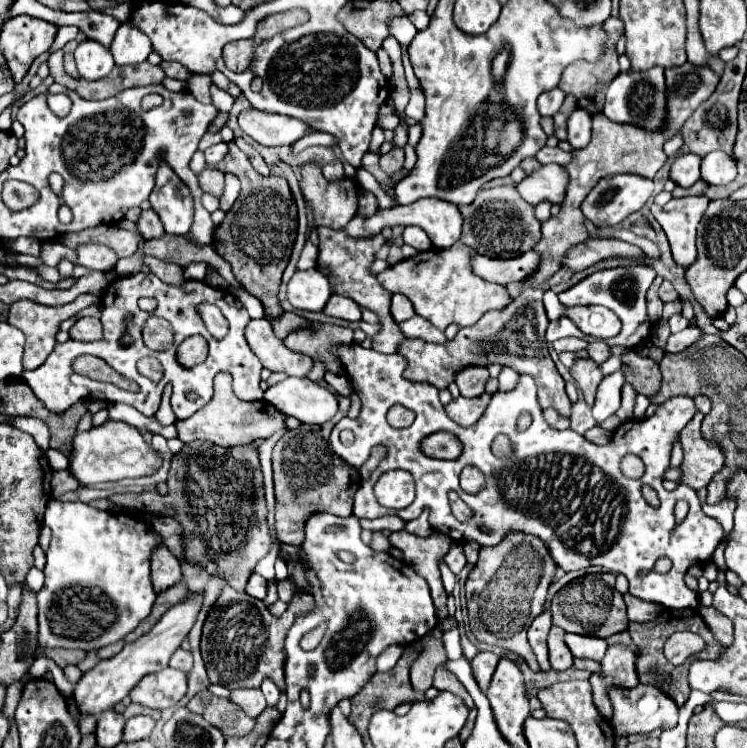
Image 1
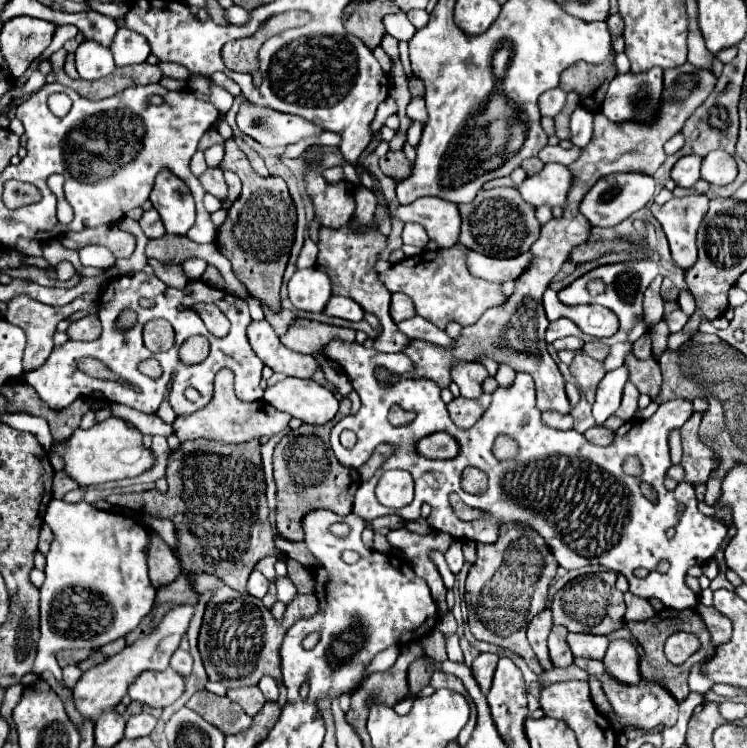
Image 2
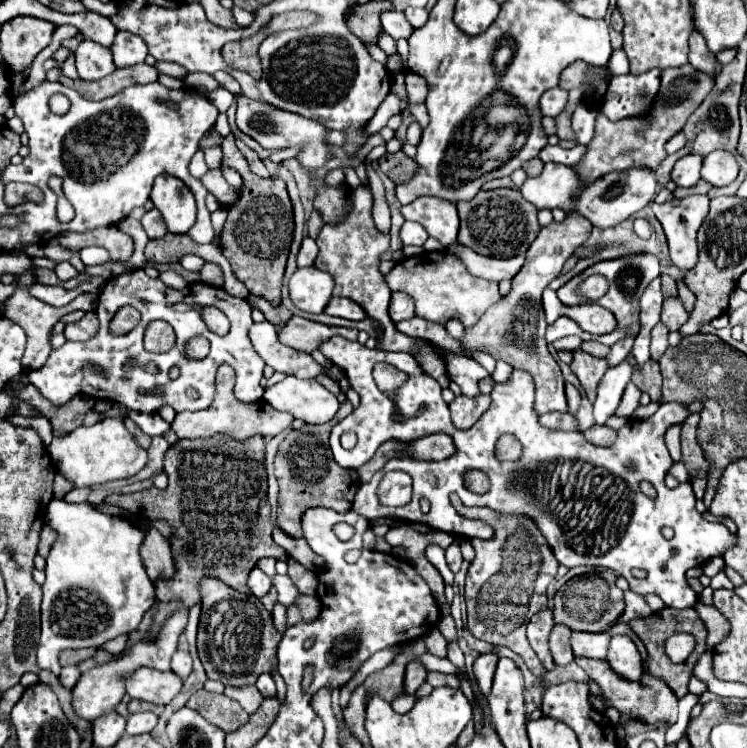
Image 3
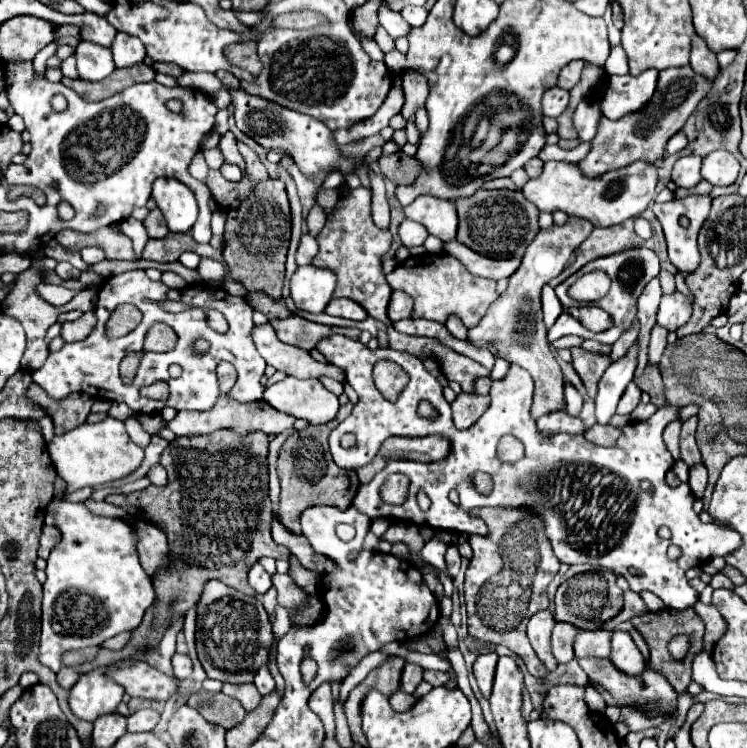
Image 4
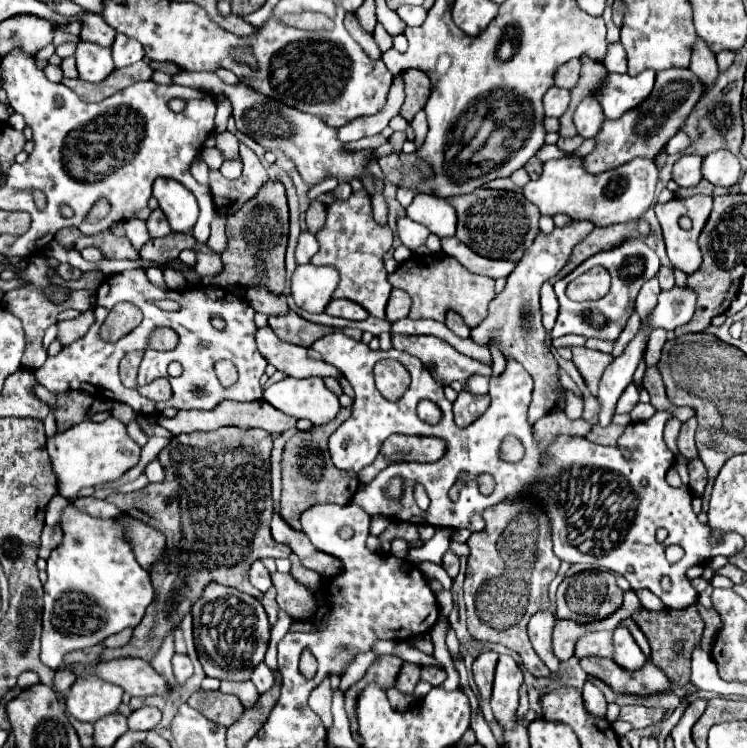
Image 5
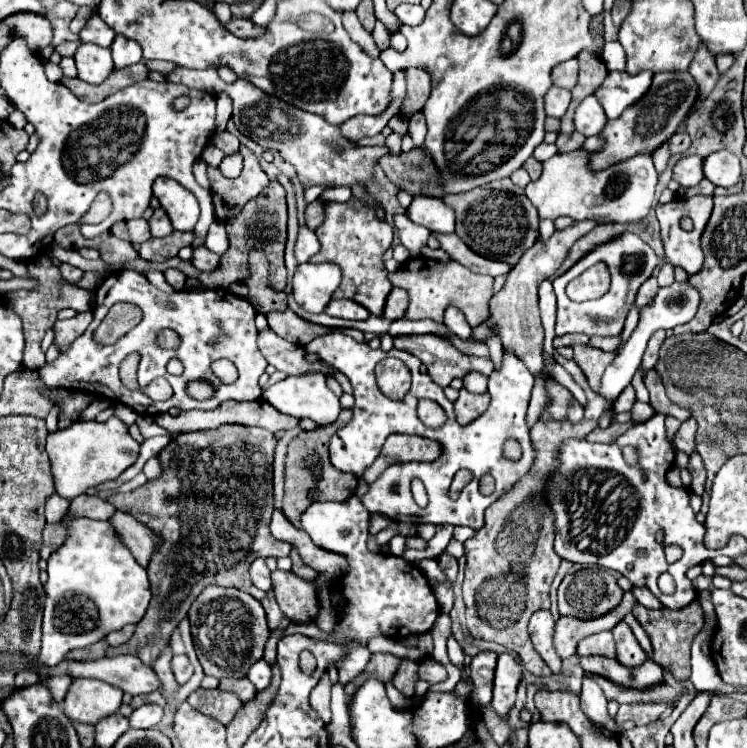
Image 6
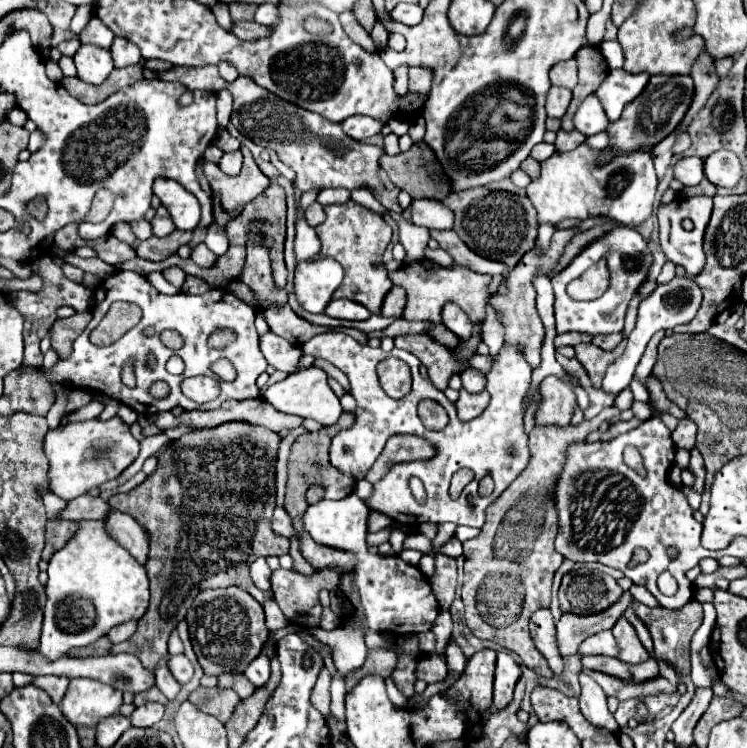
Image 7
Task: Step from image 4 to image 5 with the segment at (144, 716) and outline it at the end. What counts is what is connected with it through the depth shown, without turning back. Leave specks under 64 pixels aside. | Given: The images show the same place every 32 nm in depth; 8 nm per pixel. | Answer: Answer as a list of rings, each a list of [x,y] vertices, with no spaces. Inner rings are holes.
[[[142,706],[138,710],[134,710],[128,718],[128,728],[130,730],[152,730],[158,726],[162,718],[162,712],[154,706]]]

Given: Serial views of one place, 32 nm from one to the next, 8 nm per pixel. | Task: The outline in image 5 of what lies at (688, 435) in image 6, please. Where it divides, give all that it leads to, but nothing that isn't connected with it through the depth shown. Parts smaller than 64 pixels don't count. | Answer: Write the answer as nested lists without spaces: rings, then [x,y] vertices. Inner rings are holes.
[[[690,418],[682,424],[682,430],[678,434],[678,450],[684,454],[688,460],[696,458],[696,446],[694,446],[694,432],[696,432],[696,418]]]

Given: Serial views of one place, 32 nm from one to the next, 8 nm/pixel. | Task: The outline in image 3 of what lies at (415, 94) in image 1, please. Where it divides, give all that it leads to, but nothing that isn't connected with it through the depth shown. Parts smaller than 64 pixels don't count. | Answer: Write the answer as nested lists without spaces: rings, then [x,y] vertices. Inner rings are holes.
[[[416,104],[416,106],[412,106],[412,116],[414,116],[414,120],[420,124],[420,128],[424,130],[426,126],[428,126],[428,112],[426,112],[426,106],[424,104]]]

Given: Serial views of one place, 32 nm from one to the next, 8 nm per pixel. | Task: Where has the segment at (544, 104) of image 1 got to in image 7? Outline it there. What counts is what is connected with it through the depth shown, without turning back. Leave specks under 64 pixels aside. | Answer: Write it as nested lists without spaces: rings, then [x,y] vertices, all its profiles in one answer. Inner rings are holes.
[[[552,86],[546,96],[546,112],[550,118],[562,118],[566,114],[566,108],[572,100],[572,92],[568,88]]]

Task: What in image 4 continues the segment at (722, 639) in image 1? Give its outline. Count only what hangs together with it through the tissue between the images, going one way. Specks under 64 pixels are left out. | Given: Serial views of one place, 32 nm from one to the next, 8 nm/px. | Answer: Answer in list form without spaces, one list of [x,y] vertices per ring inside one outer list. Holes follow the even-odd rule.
[[[698,602],[696,606],[698,616],[704,620],[706,624],[706,632],[704,632],[704,650],[712,652],[716,640],[720,640],[720,636],[724,634],[724,618],[720,616],[720,612],[714,606],[704,606],[702,602]]]

